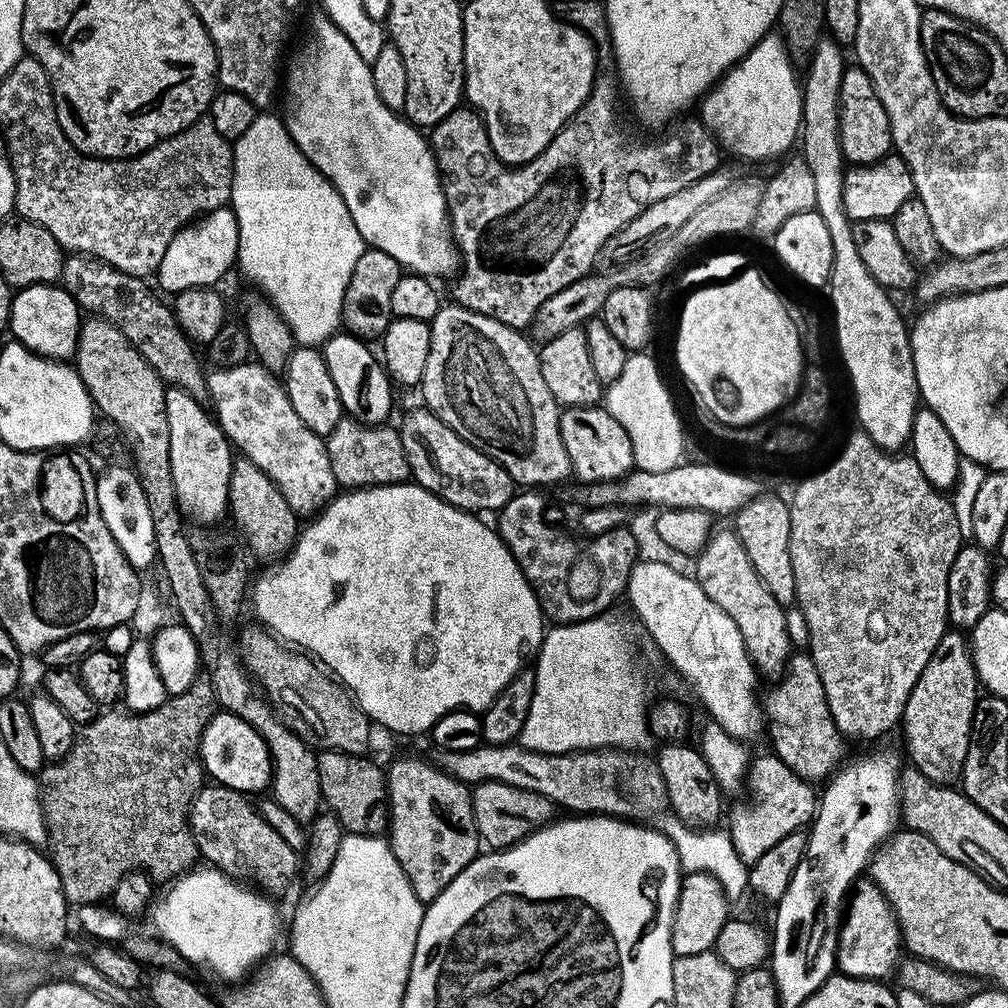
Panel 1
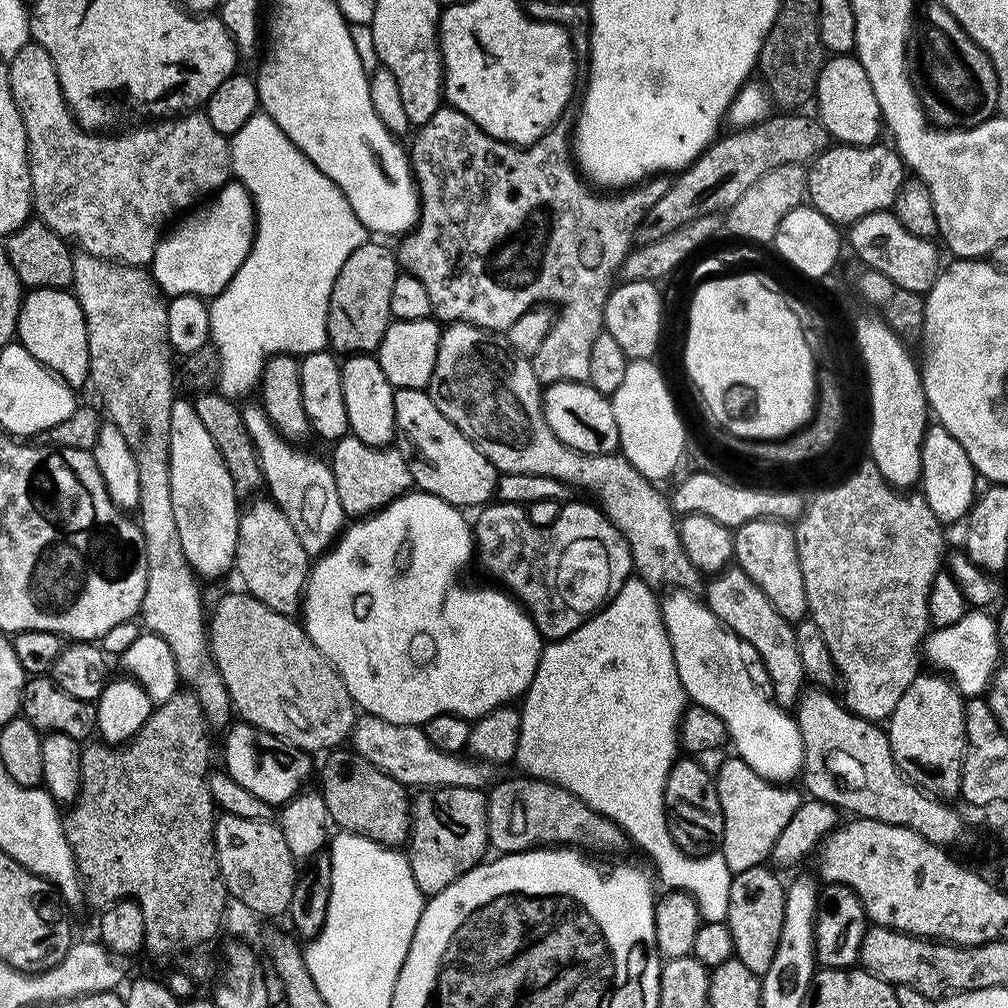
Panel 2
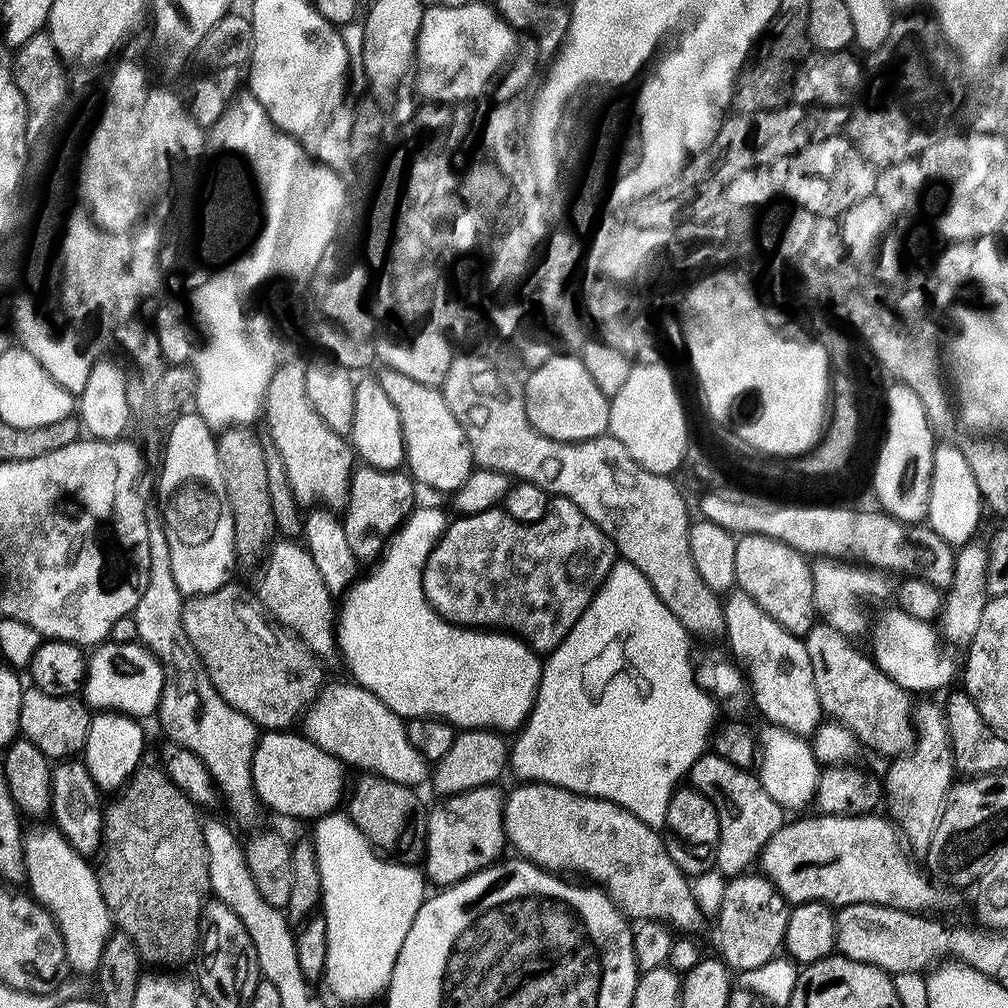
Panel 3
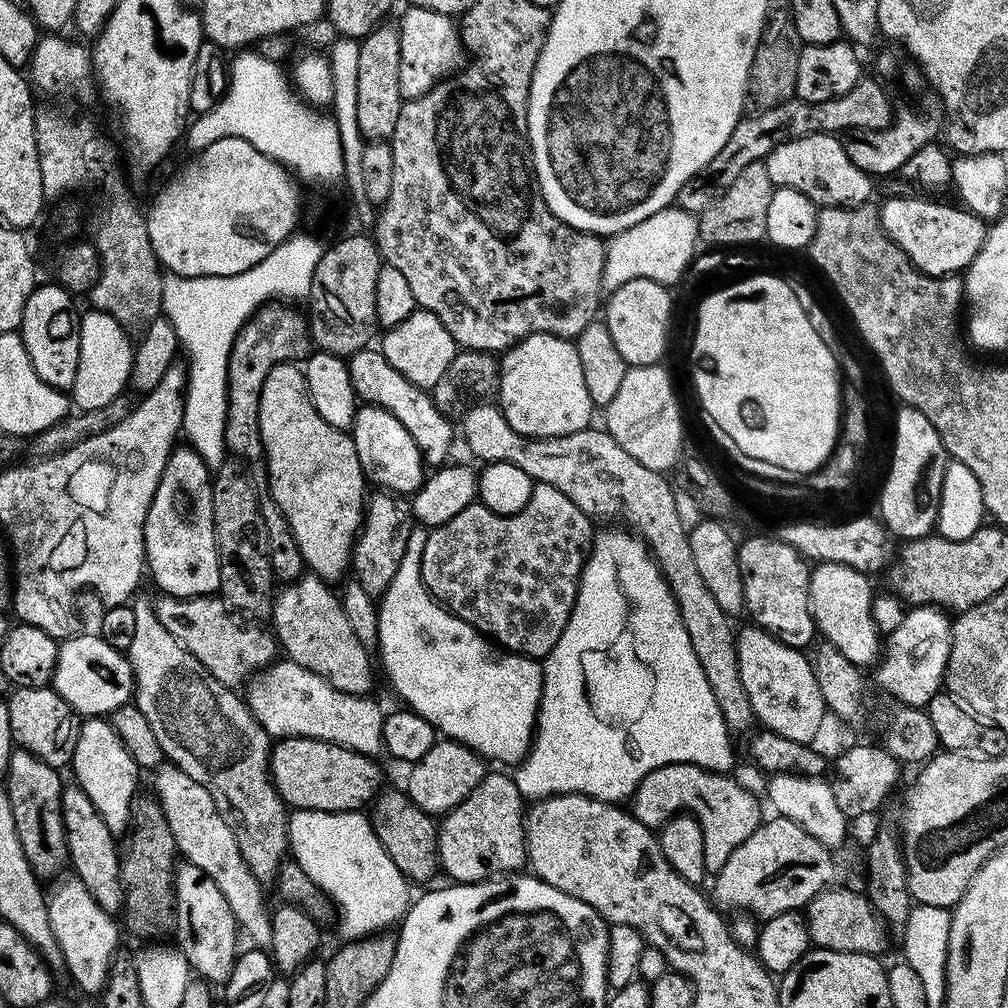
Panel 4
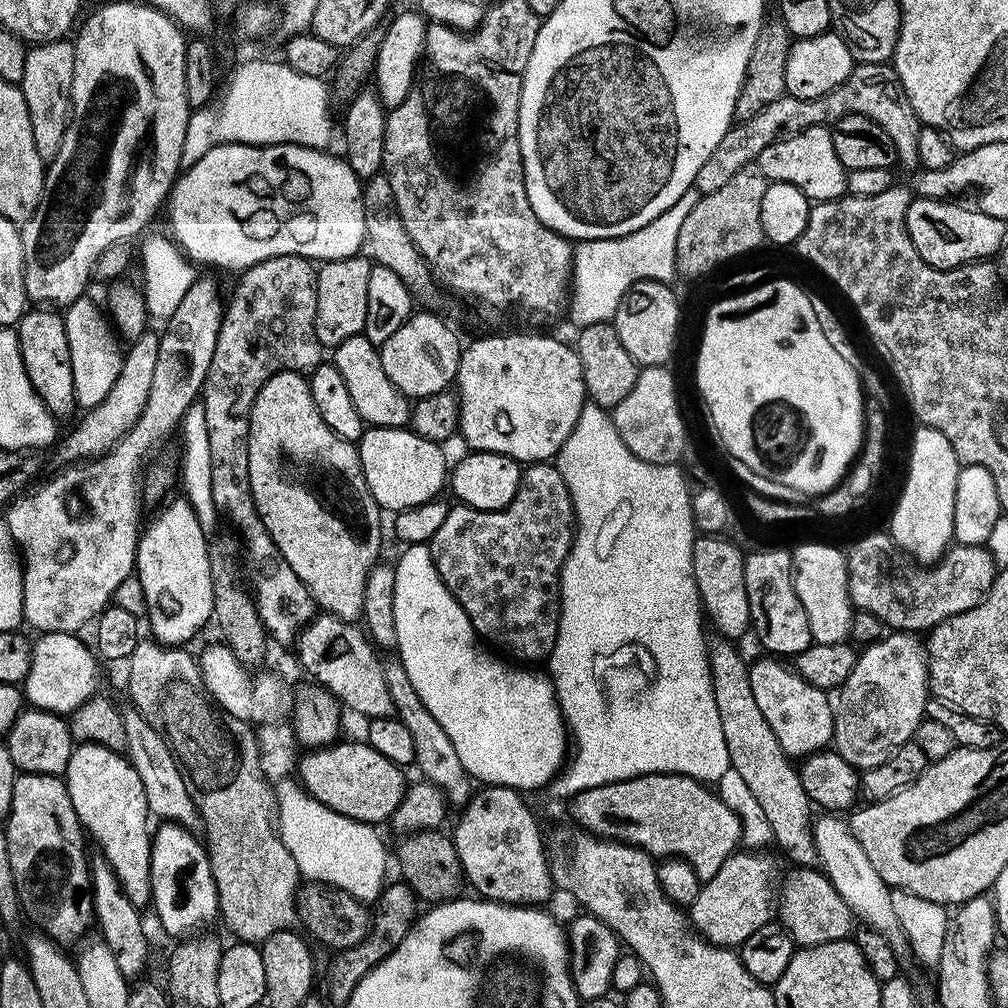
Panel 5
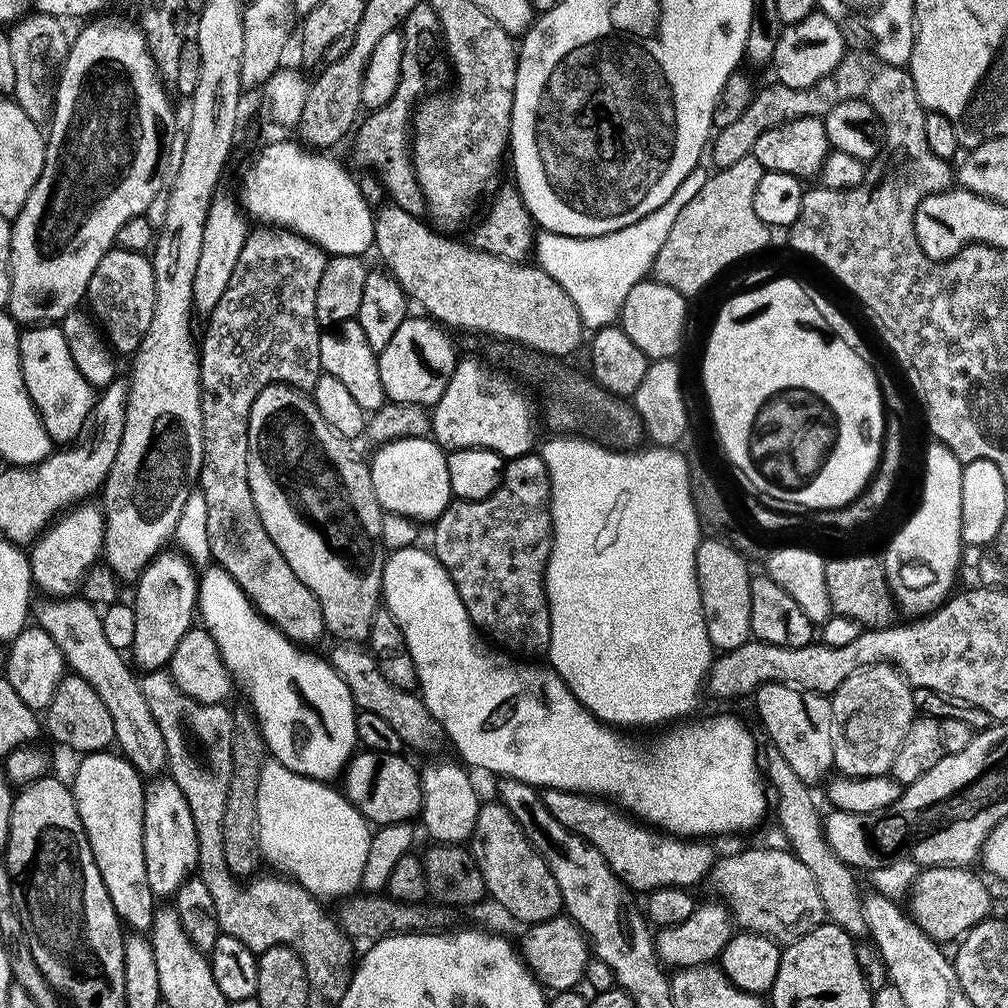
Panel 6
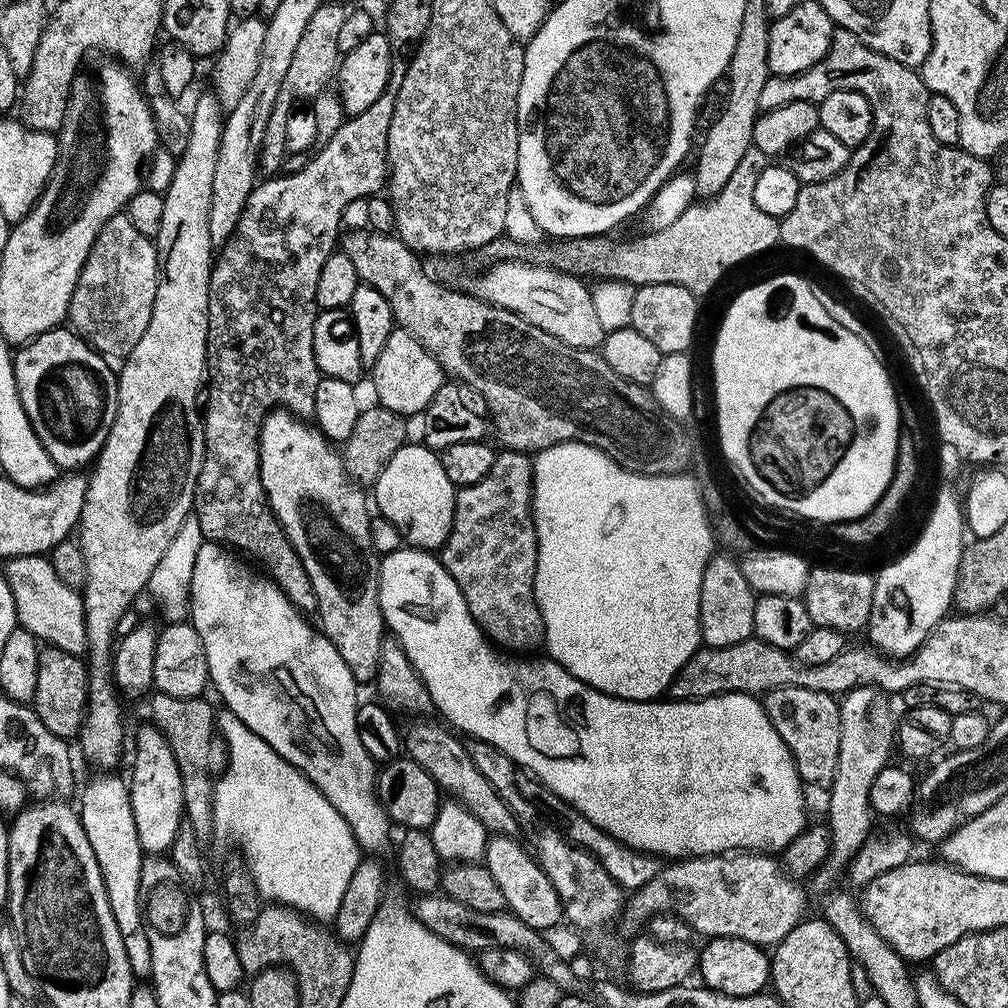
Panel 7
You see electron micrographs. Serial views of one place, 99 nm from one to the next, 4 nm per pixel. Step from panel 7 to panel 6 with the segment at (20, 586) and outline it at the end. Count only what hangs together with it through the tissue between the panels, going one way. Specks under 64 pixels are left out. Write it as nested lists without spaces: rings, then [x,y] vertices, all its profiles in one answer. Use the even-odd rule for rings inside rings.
[[[52,598],[44,603],[48,604],[40,608],[39,627],[44,628],[58,646],[58,650],[62,650],[67,667],[75,675],[90,682],[90,686],[94,686],[94,691],[98,693],[98,698],[102,698],[106,710],[110,710],[110,718],[114,718],[115,747],[124,759],[134,765],[141,777],[159,777],[159,772],[163,773],[168,763],[166,742],[162,742],[162,730],[158,730],[158,722],[154,722],[154,714],[150,714],[150,706],[146,706],[140,680],[135,676],[137,673],[130,667],[129,661],[124,661],[119,650],[108,641],[108,632],[96,613],[99,611],[83,598]]]

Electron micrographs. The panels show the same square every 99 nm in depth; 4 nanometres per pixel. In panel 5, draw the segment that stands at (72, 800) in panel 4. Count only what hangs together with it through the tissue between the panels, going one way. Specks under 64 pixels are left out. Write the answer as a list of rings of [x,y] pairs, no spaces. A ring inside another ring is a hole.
[[[93,855],[90,860],[92,869],[92,906],[93,917],[97,929],[102,932],[102,942],[114,954],[118,970],[121,970],[127,980],[136,980],[144,970],[148,960],[150,946],[148,936],[142,922],[141,911],[136,908],[118,882],[118,874],[110,866],[105,856]]]

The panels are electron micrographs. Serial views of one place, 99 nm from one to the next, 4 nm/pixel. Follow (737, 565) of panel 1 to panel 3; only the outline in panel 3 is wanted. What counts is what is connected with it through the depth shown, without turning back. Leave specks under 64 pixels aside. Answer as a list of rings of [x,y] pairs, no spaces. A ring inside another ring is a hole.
[[[733,590],[727,593],[723,606],[723,635],[728,636],[728,644],[737,657],[732,656],[740,662],[748,660],[746,680],[750,685],[750,692],[752,688],[752,700],[756,703],[757,710],[765,716],[763,719],[774,727],[785,728],[796,736],[811,737],[822,723],[822,709],[818,702],[818,690],[814,690],[814,669],[810,667],[810,654],[806,654],[803,639],[778,626],[778,622],[774,622],[774,618],[770,618],[770,614],[766,614],[766,610],[762,610],[762,606],[758,606],[758,602],[750,598],[750,594]]]

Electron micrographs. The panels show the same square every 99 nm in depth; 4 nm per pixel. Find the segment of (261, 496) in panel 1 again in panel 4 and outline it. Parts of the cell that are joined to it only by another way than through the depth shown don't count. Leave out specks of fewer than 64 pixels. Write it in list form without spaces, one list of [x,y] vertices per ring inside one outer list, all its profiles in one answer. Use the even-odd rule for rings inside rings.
[[[311,574],[301,575],[299,580],[293,580],[285,583],[284,588],[275,593],[272,601],[272,615],[270,624],[276,627],[274,629],[275,639],[282,649],[283,655],[294,661],[298,666],[308,668],[314,674],[326,678],[330,686],[334,686],[343,692],[349,692],[355,696],[368,696],[372,688],[372,664],[374,668],[373,657],[358,642],[358,634],[354,634],[354,629],[350,627],[350,622],[346,618],[346,610],[340,602],[340,597],[334,591],[331,592],[329,585],[318,576]]]

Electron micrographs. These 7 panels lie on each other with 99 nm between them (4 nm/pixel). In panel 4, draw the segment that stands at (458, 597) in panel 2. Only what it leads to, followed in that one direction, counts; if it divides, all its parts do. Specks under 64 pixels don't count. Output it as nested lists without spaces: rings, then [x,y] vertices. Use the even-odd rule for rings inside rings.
[[[414,530],[398,574],[384,592],[378,604],[378,664],[384,667],[392,688],[405,700],[407,707],[424,716],[441,737],[457,740],[476,752],[485,761],[519,765],[528,755],[536,734],[536,720],[540,713],[540,699],[544,693],[544,670],[539,660],[517,656],[501,650],[493,641],[483,637],[475,628],[462,622],[426,590],[420,573],[420,559],[428,532]]]

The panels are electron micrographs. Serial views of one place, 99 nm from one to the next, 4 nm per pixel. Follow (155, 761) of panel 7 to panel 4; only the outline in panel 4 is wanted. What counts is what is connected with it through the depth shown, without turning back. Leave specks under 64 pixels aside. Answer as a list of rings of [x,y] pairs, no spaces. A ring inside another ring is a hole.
[[[184,862],[175,869],[175,927],[178,947],[188,960],[188,967],[197,977],[203,978],[209,985],[223,986],[228,982],[228,976],[236,964],[238,947],[238,925],[230,910],[230,902],[214,886],[214,882],[198,866]]]

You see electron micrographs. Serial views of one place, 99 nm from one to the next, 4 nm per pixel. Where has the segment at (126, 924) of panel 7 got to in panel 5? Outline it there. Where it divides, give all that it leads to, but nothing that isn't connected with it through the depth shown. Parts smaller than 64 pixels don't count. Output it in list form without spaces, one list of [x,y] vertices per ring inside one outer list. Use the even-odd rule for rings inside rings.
[[[77,743],[72,750],[72,757],[65,770],[63,781],[68,785],[70,802],[74,802],[74,810],[80,819],[80,827],[97,844],[99,855],[105,856],[118,874],[118,882],[130,902],[139,910],[144,910],[152,902],[152,883],[150,882],[150,858],[152,857],[153,833],[148,832],[150,813],[146,802],[146,790],[142,790],[142,778],[138,778],[138,770],[129,762],[127,755],[110,750],[104,744]]]

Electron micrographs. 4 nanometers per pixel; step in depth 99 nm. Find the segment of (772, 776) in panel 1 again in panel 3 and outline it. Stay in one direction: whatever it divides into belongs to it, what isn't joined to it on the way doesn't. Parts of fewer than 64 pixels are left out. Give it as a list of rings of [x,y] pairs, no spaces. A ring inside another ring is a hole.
[[[715,754],[699,756],[692,762],[690,784],[713,804],[717,812],[720,837],[714,853],[715,871],[724,878],[747,873],[757,863],[766,842],[786,823],[785,810],[766,794],[759,779],[749,769],[734,766]]]

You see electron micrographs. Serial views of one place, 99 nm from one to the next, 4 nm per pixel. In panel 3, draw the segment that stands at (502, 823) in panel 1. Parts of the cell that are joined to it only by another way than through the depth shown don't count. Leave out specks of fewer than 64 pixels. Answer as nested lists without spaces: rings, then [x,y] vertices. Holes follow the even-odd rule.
[[[520,782],[515,786],[517,788],[504,798],[504,839],[511,847],[512,844],[516,847],[517,857],[537,864],[545,872],[568,874],[564,872],[576,871],[592,879],[589,881],[607,892],[616,907],[633,921],[659,920],[673,929],[681,928],[684,934],[696,934],[692,932],[703,926],[706,913],[692,893],[692,884],[673,862],[665,839],[655,827],[642,822],[624,807],[596,796],[578,795],[574,790],[553,784]]]

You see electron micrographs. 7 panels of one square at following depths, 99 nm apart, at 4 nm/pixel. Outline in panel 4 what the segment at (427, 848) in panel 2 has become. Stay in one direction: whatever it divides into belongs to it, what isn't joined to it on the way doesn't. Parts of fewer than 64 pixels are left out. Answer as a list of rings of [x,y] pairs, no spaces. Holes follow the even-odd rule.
[[[489,771],[482,778],[482,782],[479,784],[470,795],[462,801],[453,812],[447,813],[439,821],[438,824],[438,850],[440,851],[440,866],[443,872],[443,875],[448,875],[447,878],[449,881],[458,883],[458,884],[477,884],[483,880],[491,880],[493,878],[499,878],[501,876],[506,876],[509,874],[516,874],[521,871],[520,867],[525,867],[527,858],[528,858],[528,843],[524,837],[524,830],[526,827],[526,801],[523,794],[518,790],[515,779],[511,775],[503,776],[500,772]]]

